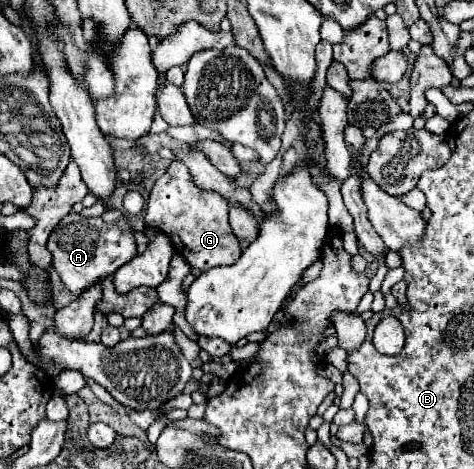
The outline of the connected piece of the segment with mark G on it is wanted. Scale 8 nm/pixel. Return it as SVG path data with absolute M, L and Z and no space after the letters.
M172 161L150 191L146 225L168 235L176 253L182 255L196 273L202 273L216 265L232 265L240 257L240 243L228 225L228 209L230 205L226 205L218 193L200 191L192 183L190 173L186 173L186 167L182 167L180 161Z

